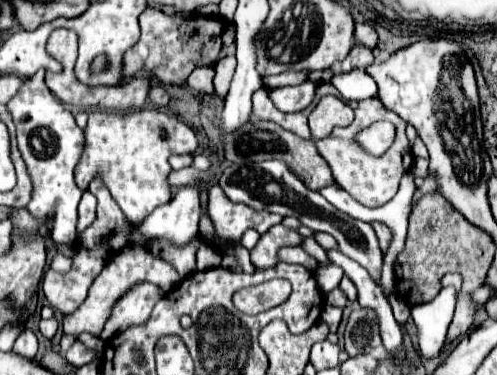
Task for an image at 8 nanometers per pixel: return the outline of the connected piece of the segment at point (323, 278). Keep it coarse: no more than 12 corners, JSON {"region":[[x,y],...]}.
{"region":[[334,264],[316,270],[324,294],[340,284],[342,268]]}

